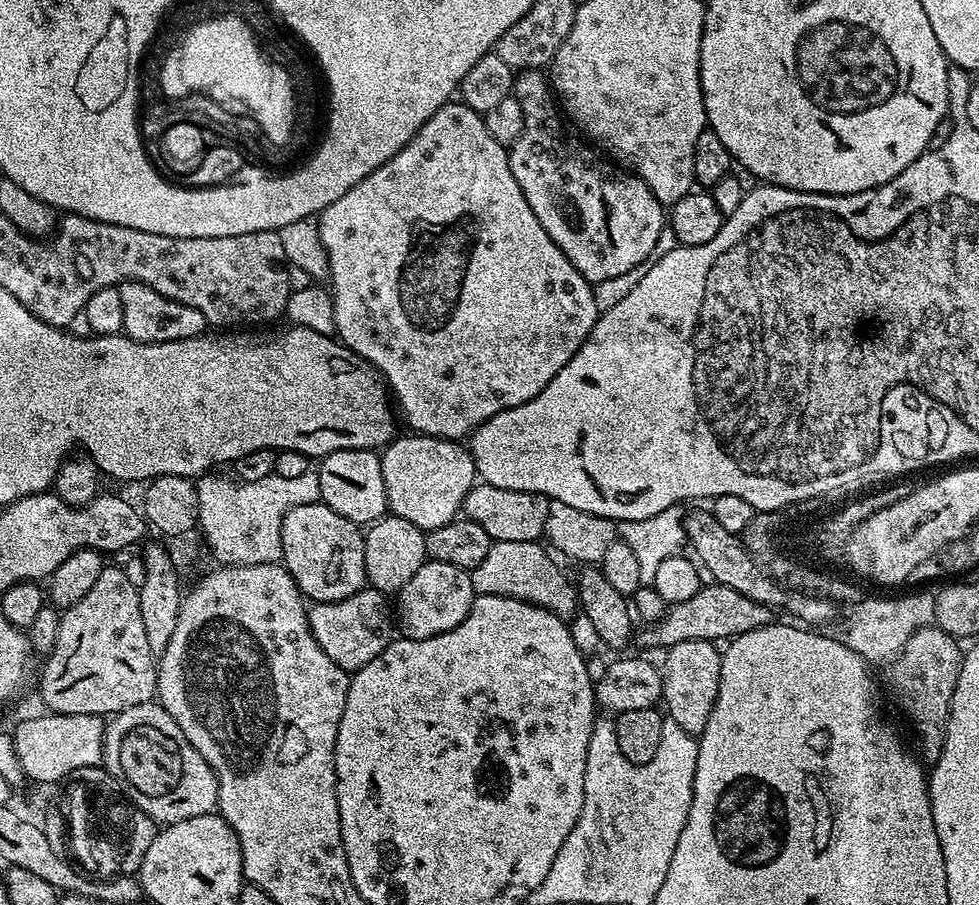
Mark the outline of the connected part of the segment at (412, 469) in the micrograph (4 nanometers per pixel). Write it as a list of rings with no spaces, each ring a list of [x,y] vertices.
[[[397,435],[379,453],[388,512],[398,518],[406,518],[406,522],[414,522],[414,526],[418,526],[421,532],[427,534],[457,519],[467,492],[477,483],[476,463],[471,451],[463,443],[444,440],[440,436],[407,435]]]

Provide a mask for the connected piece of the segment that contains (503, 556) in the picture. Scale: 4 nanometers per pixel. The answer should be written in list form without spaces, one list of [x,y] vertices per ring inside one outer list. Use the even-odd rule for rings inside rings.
[[[493,541],[486,557],[478,567],[471,569],[474,593],[482,596],[513,597],[548,609],[560,619],[571,619],[579,609],[579,596],[573,581],[566,578],[553,558],[555,559],[539,541]]]

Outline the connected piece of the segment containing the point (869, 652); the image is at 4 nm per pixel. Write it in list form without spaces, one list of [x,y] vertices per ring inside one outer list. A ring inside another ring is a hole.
[[[933,591],[904,594],[898,598],[865,597],[853,607],[848,627],[842,639],[848,648],[854,650],[868,663],[893,661],[905,648],[906,642],[918,630],[931,627],[936,621],[936,597]]]

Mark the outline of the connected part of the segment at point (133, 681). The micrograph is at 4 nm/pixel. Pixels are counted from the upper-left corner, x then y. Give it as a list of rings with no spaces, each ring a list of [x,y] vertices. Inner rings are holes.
[[[106,566],[102,570],[102,574],[98,574],[94,586],[88,593],[78,602],[74,602],[74,606],[63,609],[60,625],[58,626],[58,638],[54,642],[54,650],[49,652],[43,661],[44,673],[40,676],[40,700],[45,704],[49,713],[57,712],[58,714],[94,714],[95,716],[111,717],[117,712],[126,710],[130,706],[138,706],[139,704],[151,704],[156,696],[156,669],[158,667],[157,657],[153,656],[150,650],[150,642],[146,639],[146,626],[142,623],[142,609],[138,606],[137,581],[131,580],[126,573],[120,568],[112,568]]]

